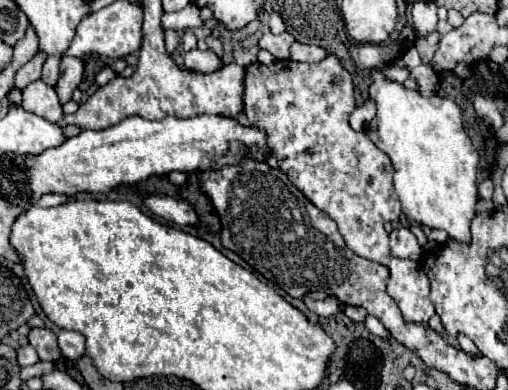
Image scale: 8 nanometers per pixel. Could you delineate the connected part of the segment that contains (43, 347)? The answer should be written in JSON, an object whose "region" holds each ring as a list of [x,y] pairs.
{"region":[[[31,329],[29,345],[37,351],[41,361],[57,361],[61,357],[61,351],[57,347],[57,337],[49,329]]]}

